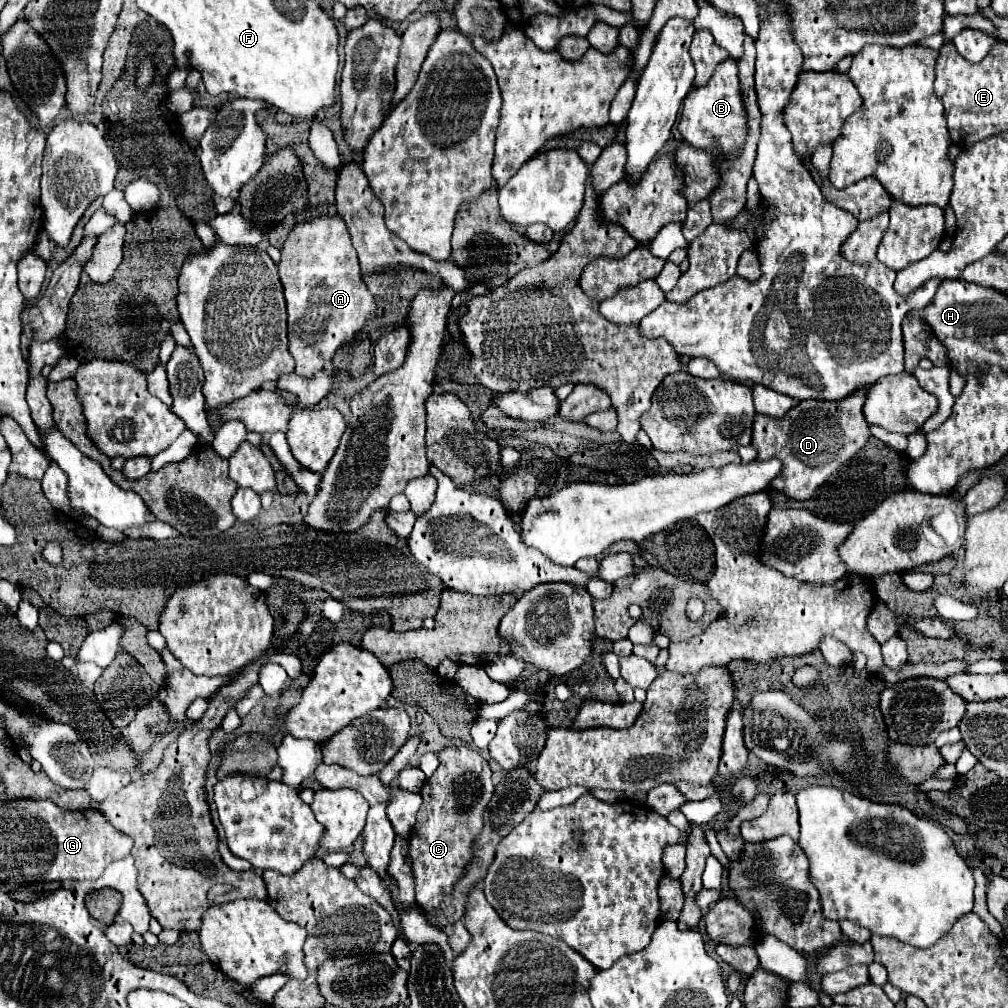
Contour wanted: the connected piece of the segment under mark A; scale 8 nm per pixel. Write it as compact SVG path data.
M339 215L333 217L315 217L303 223L297 223L289 237L285 239L285 245L281 249L281 261L277 263L279 277L283 283L285 303L287 303L287 327L289 327L289 351L293 353L293 359L297 363L295 373L303 377L313 377L317 371L325 369L331 363L333 353L351 341L359 331L363 331L367 319L375 315L375 299L367 291L355 247L351 243L351 237L347 233L345 221Z

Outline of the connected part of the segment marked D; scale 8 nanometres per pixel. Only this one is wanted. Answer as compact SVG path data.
M865 389L847 397L847 401L799 401L785 417L755 415L753 445L759 451L757 459L781 459L783 473L771 483L771 489L805 501L809 499L847 459L859 453L869 441L871 432L863 415Z

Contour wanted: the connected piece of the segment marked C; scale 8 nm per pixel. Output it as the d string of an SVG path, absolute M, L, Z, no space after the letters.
M465 745L445 747L437 753L437 757L439 757L437 771L421 787L423 805L417 813L417 823L411 831L413 835L409 841L416 901L423 911L439 909L439 901L443 901L443 897L451 893L455 881L459 881L459 877L463 875L463 869L471 863L471 841L479 835L479 829L483 829L483 809L487 807L487 801L493 797L493 791L495 791L495 785L491 779L491 767L479 755L479 751Z

